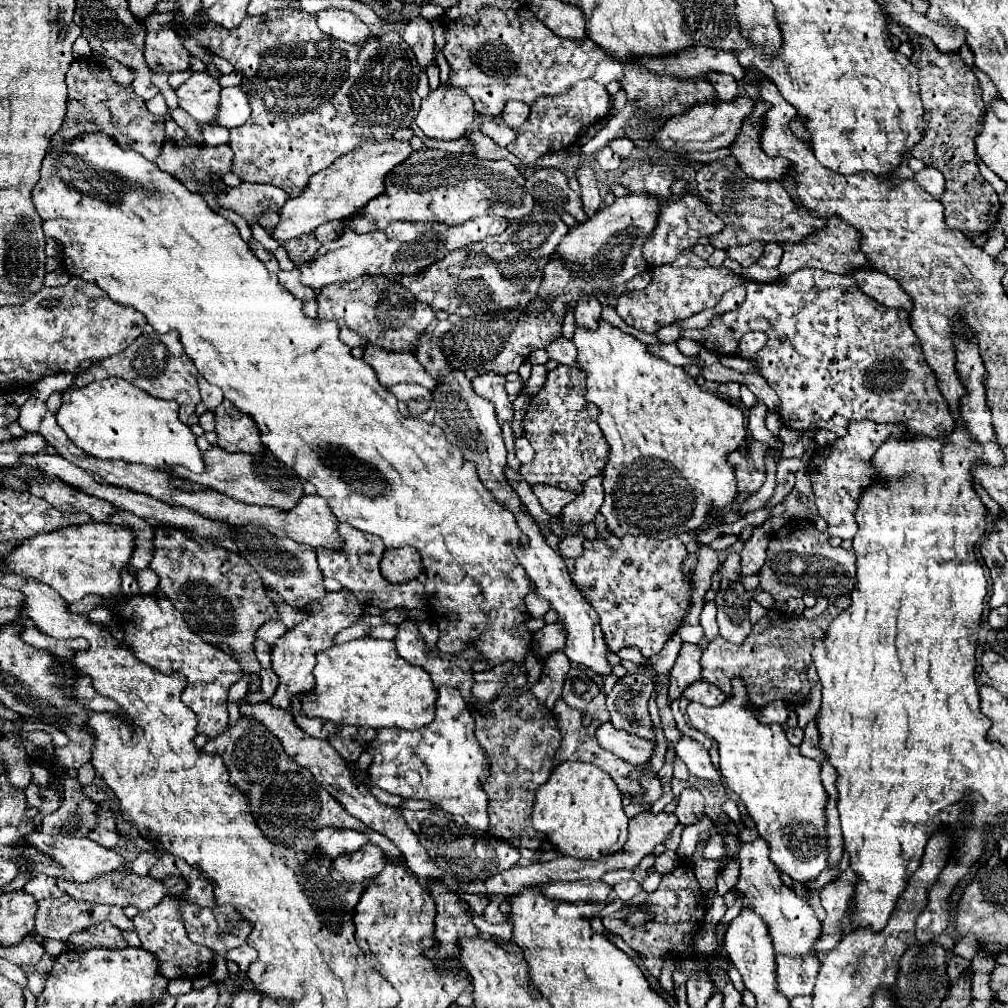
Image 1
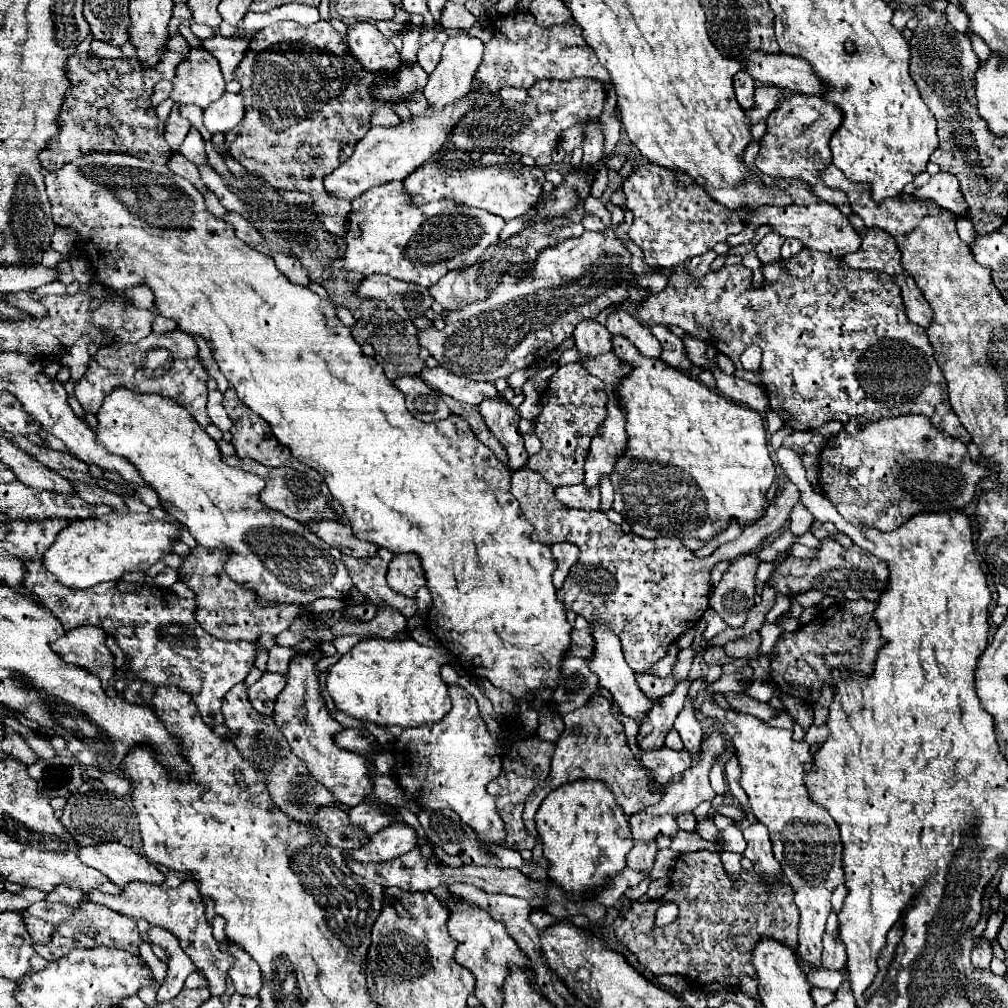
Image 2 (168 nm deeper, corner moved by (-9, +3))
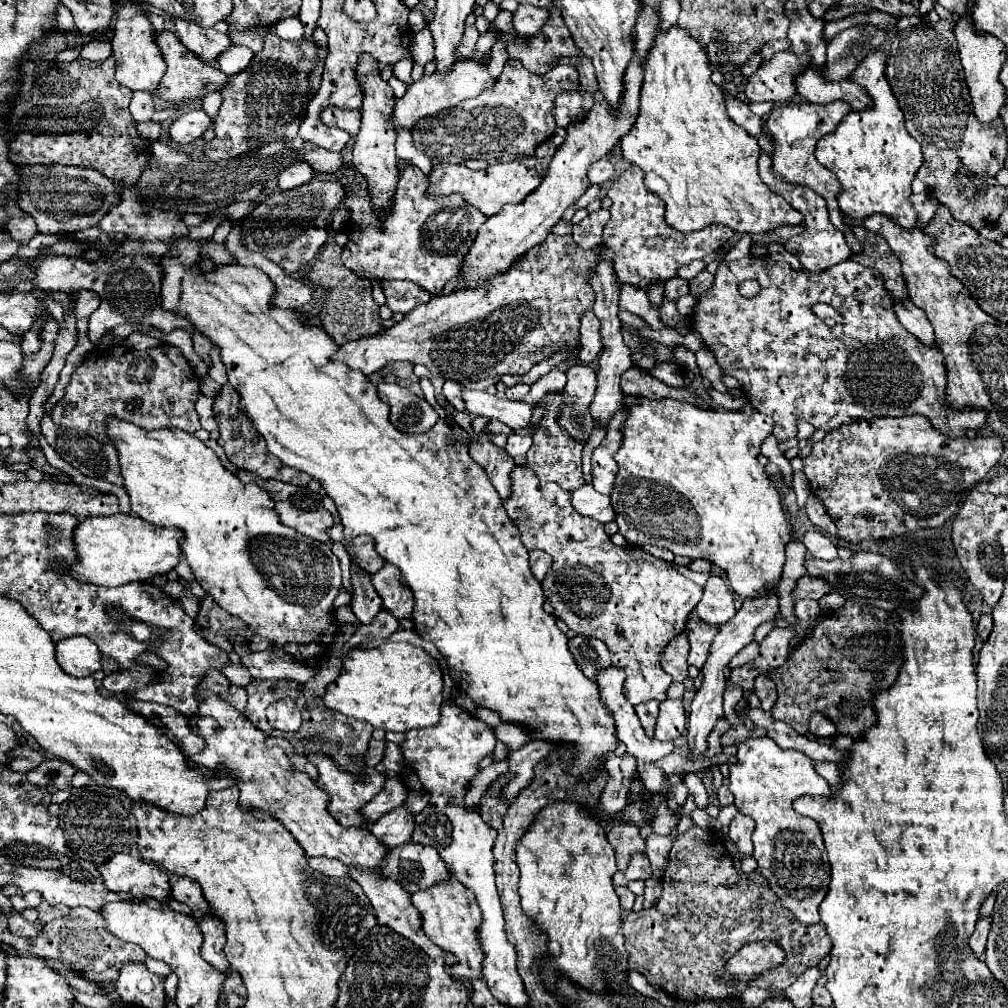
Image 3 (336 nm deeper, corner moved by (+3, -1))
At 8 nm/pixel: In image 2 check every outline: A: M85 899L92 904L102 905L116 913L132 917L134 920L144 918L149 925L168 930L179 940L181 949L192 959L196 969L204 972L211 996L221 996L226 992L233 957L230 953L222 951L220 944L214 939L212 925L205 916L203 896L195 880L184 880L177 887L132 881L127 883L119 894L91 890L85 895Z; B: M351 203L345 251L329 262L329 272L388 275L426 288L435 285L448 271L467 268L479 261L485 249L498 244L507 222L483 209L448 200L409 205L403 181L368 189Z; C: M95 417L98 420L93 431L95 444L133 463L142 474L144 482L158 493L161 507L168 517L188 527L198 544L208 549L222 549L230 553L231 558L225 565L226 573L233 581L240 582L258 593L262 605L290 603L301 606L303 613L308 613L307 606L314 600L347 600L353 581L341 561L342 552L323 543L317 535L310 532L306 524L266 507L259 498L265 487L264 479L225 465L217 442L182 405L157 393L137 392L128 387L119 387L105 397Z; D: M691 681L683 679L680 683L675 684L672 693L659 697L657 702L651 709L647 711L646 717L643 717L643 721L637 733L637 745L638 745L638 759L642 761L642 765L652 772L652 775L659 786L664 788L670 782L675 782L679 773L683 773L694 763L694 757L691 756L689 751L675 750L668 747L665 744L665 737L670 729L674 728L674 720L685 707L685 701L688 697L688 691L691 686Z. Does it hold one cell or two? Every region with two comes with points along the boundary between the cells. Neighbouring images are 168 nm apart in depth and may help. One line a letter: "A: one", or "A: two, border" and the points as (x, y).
A: one
B: one
C: one
D: two, border (665, 744), (649, 748), (638, 745)

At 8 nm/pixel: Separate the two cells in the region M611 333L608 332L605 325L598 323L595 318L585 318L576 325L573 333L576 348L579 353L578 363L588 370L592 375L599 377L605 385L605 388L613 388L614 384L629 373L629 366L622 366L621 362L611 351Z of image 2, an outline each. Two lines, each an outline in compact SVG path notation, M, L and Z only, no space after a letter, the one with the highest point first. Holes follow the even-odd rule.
M585 318L576 325L573 333L579 356L594 356L611 351L611 333L595 318Z
M612 351L599 353L594 356L579 356L578 363L592 375L599 377L605 388L613 388L614 384L629 373L629 366L622 366Z

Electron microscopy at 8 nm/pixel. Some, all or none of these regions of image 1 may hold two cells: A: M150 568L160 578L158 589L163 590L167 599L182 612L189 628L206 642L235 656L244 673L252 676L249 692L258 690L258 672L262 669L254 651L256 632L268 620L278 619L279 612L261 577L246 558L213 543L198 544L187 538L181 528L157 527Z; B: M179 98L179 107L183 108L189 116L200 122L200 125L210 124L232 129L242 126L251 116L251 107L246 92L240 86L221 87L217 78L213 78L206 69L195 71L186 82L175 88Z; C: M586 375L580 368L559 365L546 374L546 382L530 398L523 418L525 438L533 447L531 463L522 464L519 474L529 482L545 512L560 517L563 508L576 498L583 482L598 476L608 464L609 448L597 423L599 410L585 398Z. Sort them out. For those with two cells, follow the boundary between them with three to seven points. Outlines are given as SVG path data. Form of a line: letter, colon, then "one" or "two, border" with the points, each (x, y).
A: one
B: two, border (222, 87), (219, 91), (218, 108), (211, 120), (212, 122)
C: two, border (531, 486), (535, 484), (555, 485), (570, 489), (575, 495)

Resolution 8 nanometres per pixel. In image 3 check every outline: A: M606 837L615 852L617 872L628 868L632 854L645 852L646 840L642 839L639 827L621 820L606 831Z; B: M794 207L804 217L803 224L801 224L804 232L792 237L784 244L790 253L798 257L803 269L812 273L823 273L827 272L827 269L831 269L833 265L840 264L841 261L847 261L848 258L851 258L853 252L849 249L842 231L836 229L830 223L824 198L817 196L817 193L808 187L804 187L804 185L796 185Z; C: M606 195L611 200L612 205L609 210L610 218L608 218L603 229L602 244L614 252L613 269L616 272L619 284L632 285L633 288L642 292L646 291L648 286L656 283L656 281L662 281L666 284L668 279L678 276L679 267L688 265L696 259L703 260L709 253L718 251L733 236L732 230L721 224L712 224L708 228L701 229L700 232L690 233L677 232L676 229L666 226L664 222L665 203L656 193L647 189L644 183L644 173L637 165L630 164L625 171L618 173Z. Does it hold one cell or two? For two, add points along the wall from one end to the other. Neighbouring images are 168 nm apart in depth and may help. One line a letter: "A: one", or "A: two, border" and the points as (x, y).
A: one
B: one
C: one

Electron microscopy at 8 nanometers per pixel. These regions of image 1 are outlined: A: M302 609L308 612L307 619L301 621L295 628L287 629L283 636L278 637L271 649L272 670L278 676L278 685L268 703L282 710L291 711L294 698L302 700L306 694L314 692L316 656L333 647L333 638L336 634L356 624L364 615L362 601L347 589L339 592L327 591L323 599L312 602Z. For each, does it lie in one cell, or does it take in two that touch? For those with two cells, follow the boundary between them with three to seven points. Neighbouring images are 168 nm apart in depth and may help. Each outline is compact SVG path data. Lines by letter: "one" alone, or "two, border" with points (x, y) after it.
A: one

